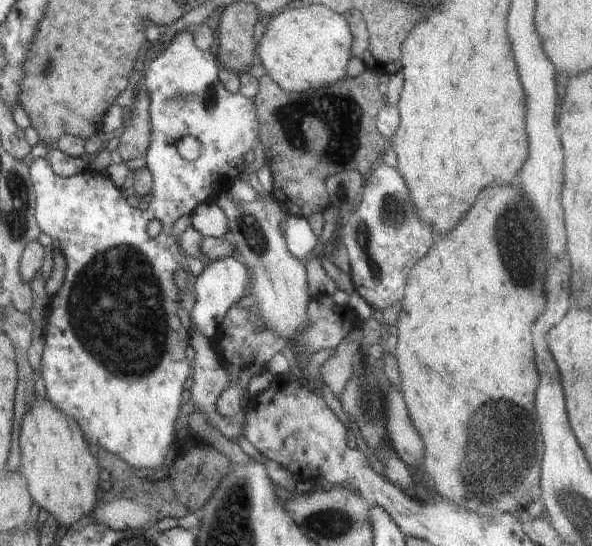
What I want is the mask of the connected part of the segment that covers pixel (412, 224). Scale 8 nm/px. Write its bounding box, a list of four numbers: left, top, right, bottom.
[339,165,440,310]

